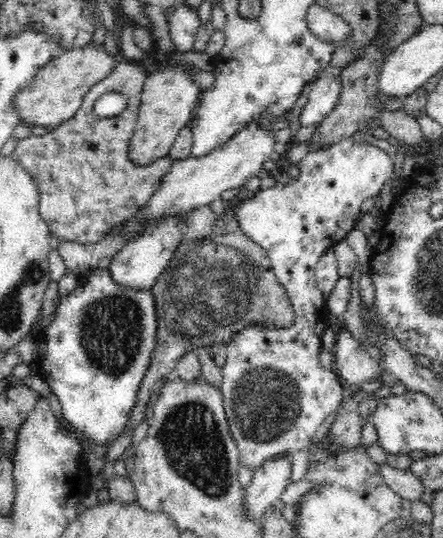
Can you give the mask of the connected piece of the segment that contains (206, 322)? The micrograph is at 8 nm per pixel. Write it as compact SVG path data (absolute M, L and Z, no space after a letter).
M240 196L229 201L210 235L182 241L176 248L175 257L153 285L151 290L157 313L156 349L138 387L137 401L128 415L130 421L124 433L107 446L103 457L105 467L99 474L90 477L88 487L93 490L106 490L108 481L117 475L114 473L114 463L120 457L125 457L124 450L130 446L132 433L144 419L154 383L175 375L178 361L186 351L196 352L198 347L210 348L214 343L224 345L248 325L259 323L263 327L290 327L294 323L292 303L274 273L266 250L248 238L234 218L232 205L238 205L240 201Z

